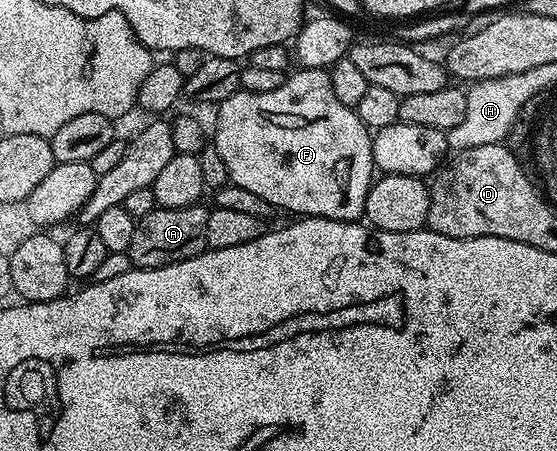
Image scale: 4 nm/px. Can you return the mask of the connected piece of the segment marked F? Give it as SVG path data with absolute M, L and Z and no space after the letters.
M300 68L276 90L266 93L239 90L220 102L215 112L214 147L222 162L226 162L231 183L258 194L258 198L266 198L273 209L296 212L292 214L300 218L356 222L363 217L366 194L374 179L373 133L360 121L355 108L338 102L329 69Z

